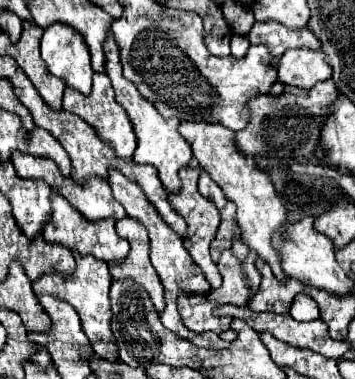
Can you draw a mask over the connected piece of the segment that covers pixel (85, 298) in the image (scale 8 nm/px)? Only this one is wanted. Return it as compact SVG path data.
M73 254L73 256L75 256L77 268L71 276L43 274L41 278L33 280L33 292L37 296L51 294L59 300L69 302L77 310L77 314L81 316L83 332L87 334L93 350L105 360L117 360L117 344L115 344L115 338L111 334L111 306L109 306L111 274L109 274L109 268L105 266L105 262L101 262L93 256L81 256L81 254Z

